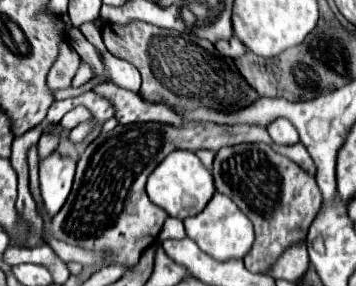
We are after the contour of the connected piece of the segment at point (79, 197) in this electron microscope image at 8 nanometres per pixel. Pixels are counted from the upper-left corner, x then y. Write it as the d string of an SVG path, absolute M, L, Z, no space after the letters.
M184 121L182 127L168 123L118 125L110 133L100 133L80 155L72 193L60 213L52 217L50 225L44 229L42 243L50 241L52 237L70 245L80 245L84 249L114 249L114 255L120 257L122 265L136 265L142 251L158 239L158 233L168 217L154 203L150 203L144 191L148 175L172 151L210 149L218 153L222 147L240 143L272 145L272 139L262 125L220 125L198 121Z

